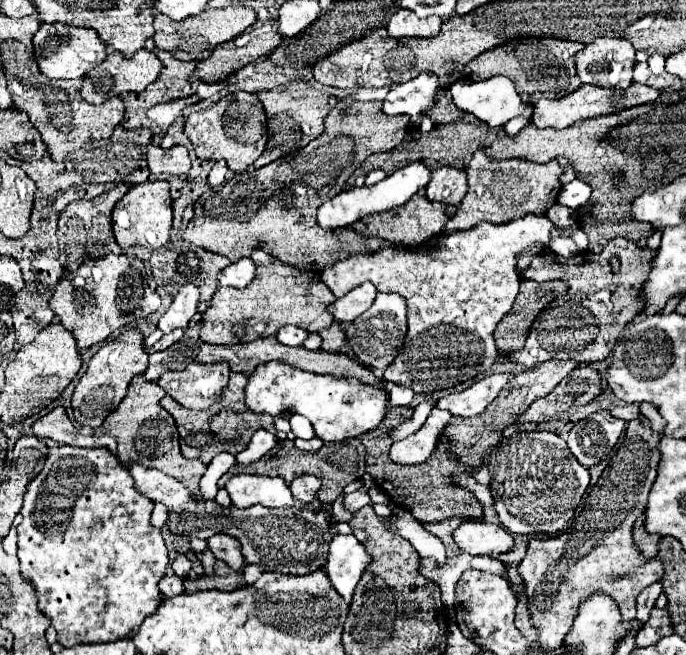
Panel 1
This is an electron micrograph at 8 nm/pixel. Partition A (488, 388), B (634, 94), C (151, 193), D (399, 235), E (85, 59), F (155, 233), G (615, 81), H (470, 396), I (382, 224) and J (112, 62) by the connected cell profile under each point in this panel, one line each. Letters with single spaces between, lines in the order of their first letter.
A H
B
C F
D I
E
G
J

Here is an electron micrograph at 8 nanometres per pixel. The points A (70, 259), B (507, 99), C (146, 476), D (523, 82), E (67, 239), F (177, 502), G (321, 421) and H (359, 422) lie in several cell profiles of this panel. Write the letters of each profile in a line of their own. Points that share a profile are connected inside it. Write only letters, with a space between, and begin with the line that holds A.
A E
B
C F
D
G H

